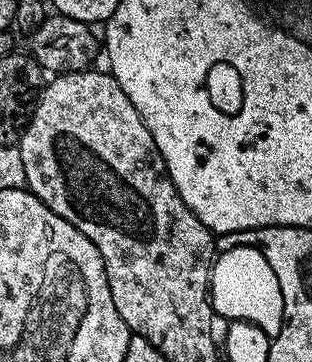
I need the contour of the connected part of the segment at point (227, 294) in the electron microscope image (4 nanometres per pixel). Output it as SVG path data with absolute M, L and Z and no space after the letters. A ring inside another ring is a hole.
M255 245L234 246L233 249L220 252L214 259L211 268L211 285L209 288L211 296L212 312L224 320L246 320L258 325L274 338L279 335L283 327L284 307L285 307L285 284L282 283L279 275L279 267L274 267L271 259L267 256L266 247Z

